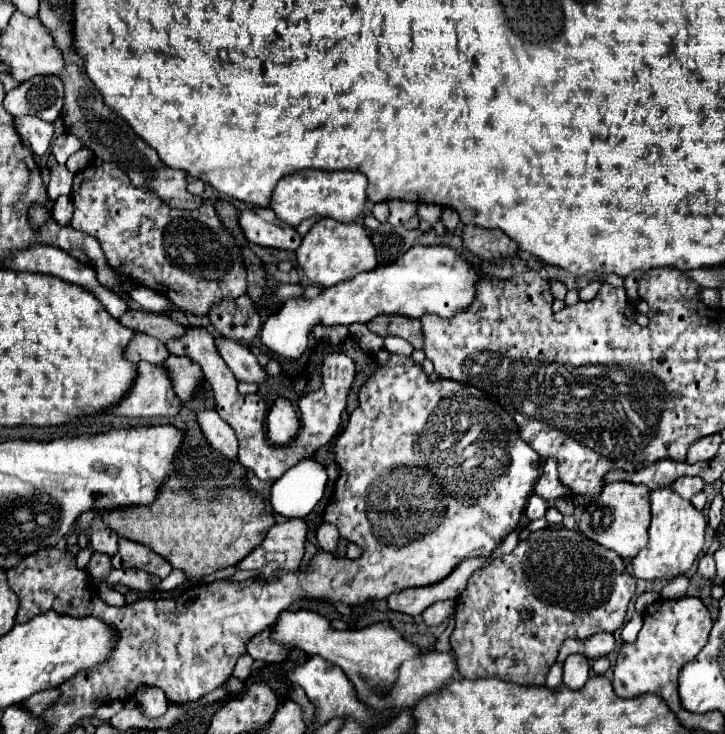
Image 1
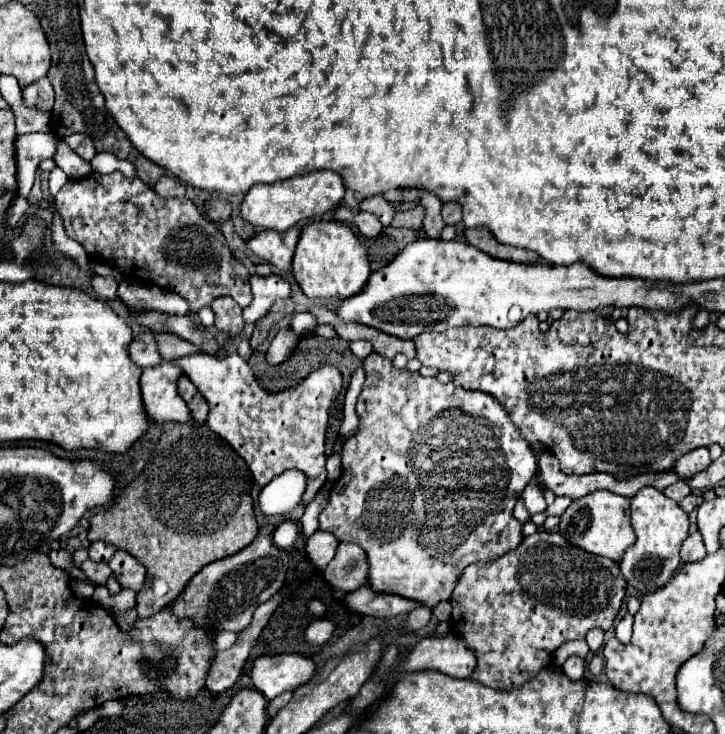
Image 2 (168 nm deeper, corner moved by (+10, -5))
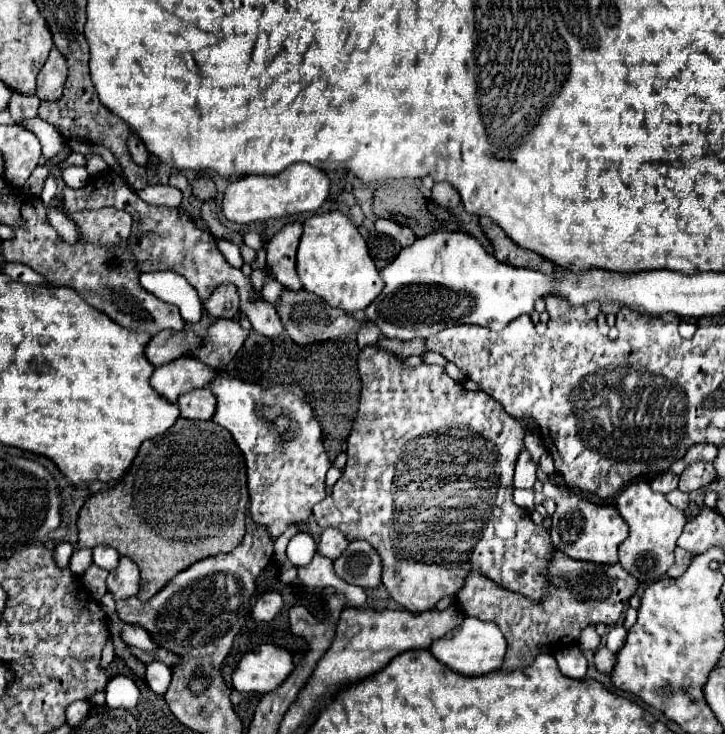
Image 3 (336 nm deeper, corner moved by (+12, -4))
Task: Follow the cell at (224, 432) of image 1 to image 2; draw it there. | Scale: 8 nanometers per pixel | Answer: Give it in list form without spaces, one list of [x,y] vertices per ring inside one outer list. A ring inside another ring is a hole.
[[[162,361],[160,365],[142,371],[142,401],[150,421],[198,425],[184,399],[178,395],[176,379],[180,379],[180,375],[182,369],[170,361]]]

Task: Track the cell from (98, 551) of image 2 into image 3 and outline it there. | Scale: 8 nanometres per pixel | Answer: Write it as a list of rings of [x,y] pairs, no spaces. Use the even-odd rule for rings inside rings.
[[[96,546],[94,548],[94,564],[108,570],[108,572],[116,570],[118,560],[120,560],[120,554],[114,548],[110,548],[110,546]]]

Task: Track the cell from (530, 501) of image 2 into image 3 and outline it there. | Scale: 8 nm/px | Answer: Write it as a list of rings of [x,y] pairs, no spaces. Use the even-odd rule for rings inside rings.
[[[524,448],[516,460],[516,474],[514,474],[514,488],[532,490],[536,482],[536,464],[530,458],[530,452]]]

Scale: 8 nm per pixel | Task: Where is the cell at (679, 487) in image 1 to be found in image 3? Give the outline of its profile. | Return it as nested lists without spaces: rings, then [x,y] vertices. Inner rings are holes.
[[[664,472],[662,476],[656,476],[650,486],[652,486],[654,492],[668,494],[668,492],[672,492],[672,490],[678,488],[678,480],[680,480],[678,474],[674,474],[674,472]]]

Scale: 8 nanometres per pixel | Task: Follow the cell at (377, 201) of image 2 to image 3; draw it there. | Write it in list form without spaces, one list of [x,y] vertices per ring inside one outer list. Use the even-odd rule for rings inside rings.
[[[294,222],[284,226],[276,236],[268,240],[266,246],[266,268],[272,278],[276,278],[288,290],[302,290],[296,274],[296,250],[302,236],[302,224]]]

